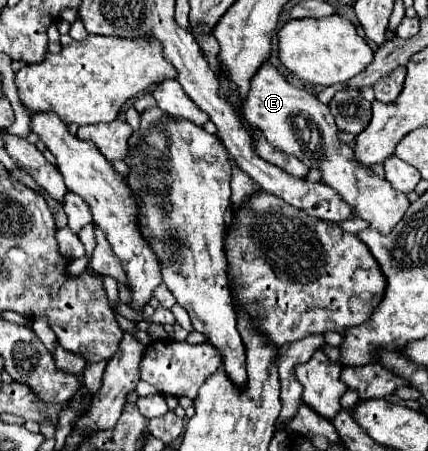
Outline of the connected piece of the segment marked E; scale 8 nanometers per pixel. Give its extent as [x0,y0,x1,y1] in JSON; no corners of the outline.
[238,64,410,234]

